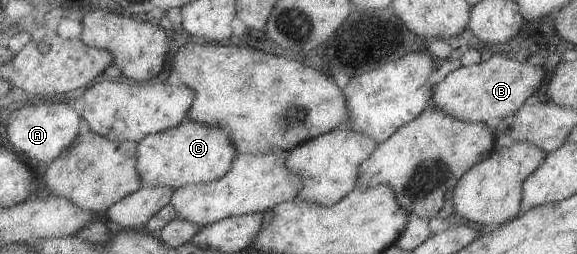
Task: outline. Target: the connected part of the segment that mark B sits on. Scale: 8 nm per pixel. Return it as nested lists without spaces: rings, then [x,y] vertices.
[[[494,53],[486,61],[460,66],[449,72],[442,81],[432,86],[430,101],[436,109],[440,109],[440,113],[446,113],[458,121],[494,123],[516,113],[526,98],[537,91],[544,73],[542,67],[534,67],[521,59],[510,59],[504,53]]]

